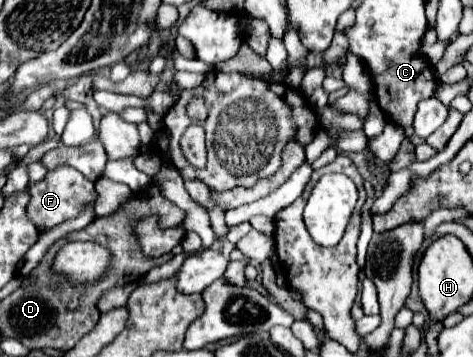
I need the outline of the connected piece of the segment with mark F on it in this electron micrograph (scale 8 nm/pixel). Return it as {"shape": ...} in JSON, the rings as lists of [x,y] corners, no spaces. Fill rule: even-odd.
{"shape":[[[66,166],[58,168],[58,170],[52,170],[52,172],[46,174],[44,180],[40,180],[36,184],[30,184],[28,194],[30,194],[30,202],[26,206],[26,216],[30,218],[32,224],[36,224],[40,232],[50,230],[52,226],[60,224],[62,220],[66,220],[70,216],[76,216],[86,202],[96,200],[94,182],[86,180],[78,170],[66,168]]]}

